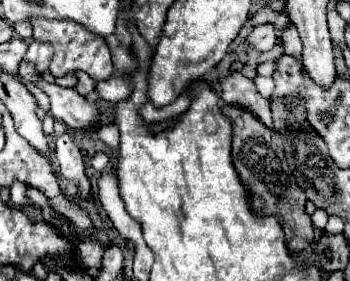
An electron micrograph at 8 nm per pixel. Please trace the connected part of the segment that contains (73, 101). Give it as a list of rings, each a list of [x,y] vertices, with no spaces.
[[[21,61],[19,63],[19,75],[39,87],[43,93],[47,93],[51,103],[51,115],[55,119],[61,119],[73,129],[87,129],[89,123],[97,121],[97,107],[95,103],[87,103],[85,97],[81,97],[75,89],[59,87],[57,83],[47,81],[43,75],[37,75],[33,69],[33,63]]]

